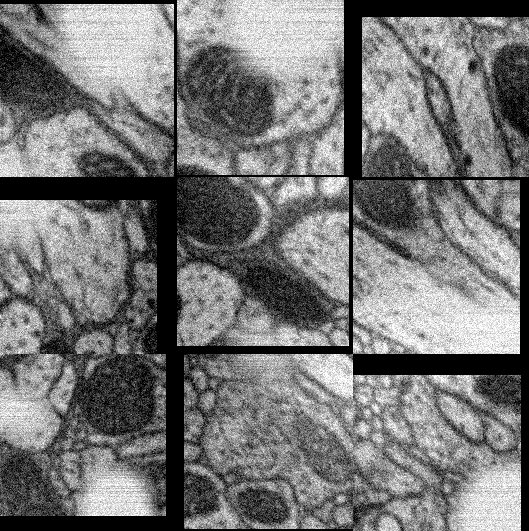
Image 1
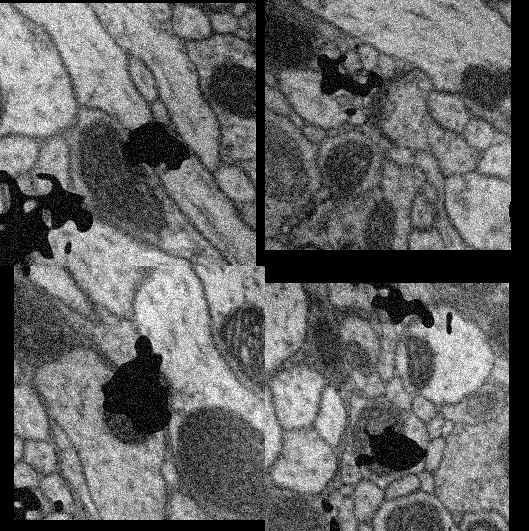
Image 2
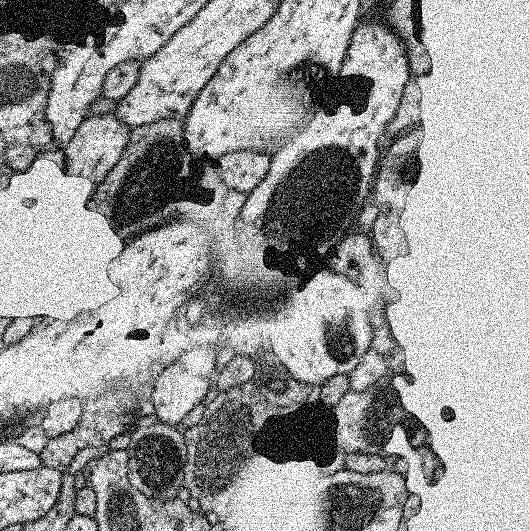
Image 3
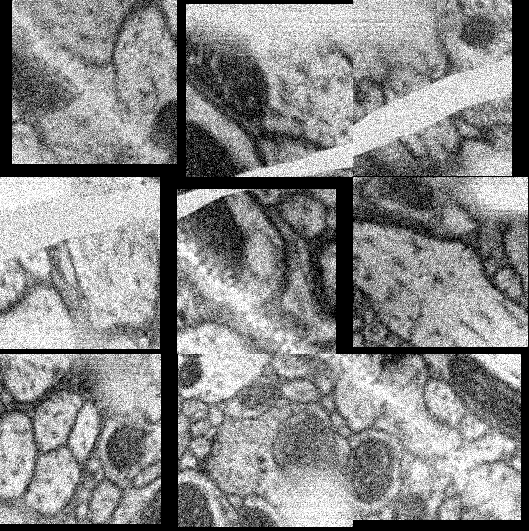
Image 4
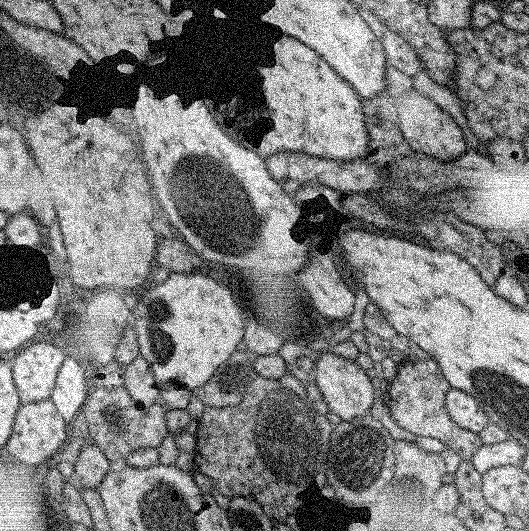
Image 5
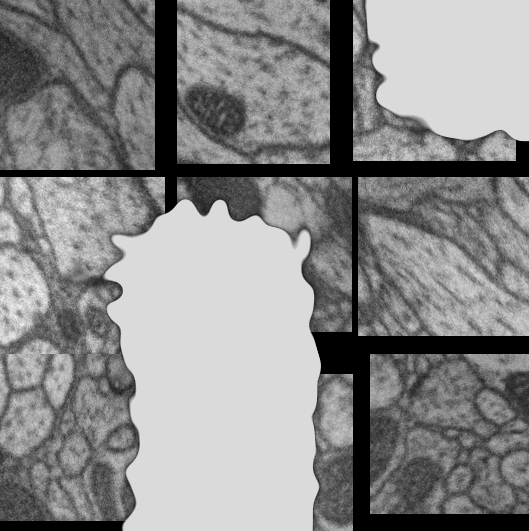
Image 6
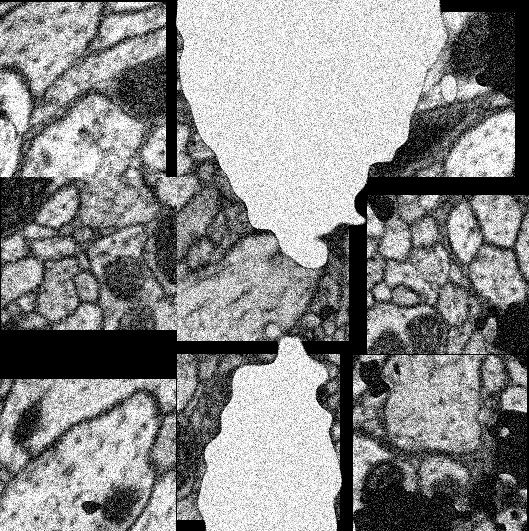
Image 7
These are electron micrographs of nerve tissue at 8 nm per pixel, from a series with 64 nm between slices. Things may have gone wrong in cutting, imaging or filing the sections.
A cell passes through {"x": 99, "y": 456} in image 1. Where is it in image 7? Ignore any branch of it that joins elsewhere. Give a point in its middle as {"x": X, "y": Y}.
{"x": 452, "y": 304}

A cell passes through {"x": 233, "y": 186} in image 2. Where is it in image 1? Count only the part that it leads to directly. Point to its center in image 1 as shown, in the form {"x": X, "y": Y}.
{"x": 515, "y": 214}

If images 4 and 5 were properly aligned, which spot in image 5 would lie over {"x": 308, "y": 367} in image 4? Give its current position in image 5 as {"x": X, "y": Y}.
{"x": 282, "y": 341}

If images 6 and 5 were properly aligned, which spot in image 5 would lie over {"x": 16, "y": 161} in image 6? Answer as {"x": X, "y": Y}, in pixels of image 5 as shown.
{"x": 42, "y": 172}

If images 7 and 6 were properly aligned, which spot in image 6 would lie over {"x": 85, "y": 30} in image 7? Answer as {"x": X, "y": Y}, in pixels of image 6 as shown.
{"x": 72, "y": 20}

